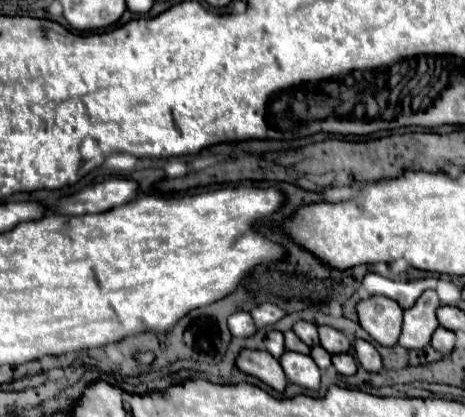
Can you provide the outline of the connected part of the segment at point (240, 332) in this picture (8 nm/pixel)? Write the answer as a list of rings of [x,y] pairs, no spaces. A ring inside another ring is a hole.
[[[240,311],[240,313],[234,313],[232,317],[228,317],[228,329],[230,329],[232,337],[252,337],[256,333],[252,315],[248,311]]]

